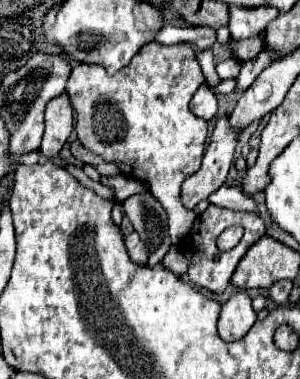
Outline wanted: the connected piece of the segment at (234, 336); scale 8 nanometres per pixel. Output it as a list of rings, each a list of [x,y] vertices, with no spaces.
[[[236,292],[226,304],[222,304],[218,334],[224,342],[236,342],[248,334],[256,322],[252,298],[246,292]]]

